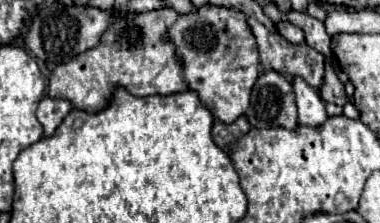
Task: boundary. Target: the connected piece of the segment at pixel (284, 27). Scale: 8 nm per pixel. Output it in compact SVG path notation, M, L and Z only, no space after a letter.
M281 20L281 22L277 22L275 26L277 26L277 32L279 32L287 42L291 42L291 44L301 44L301 42L305 40L305 38L303 38L303 30L297 28L297 26L293 26L293 24L287 22L287 20Z

